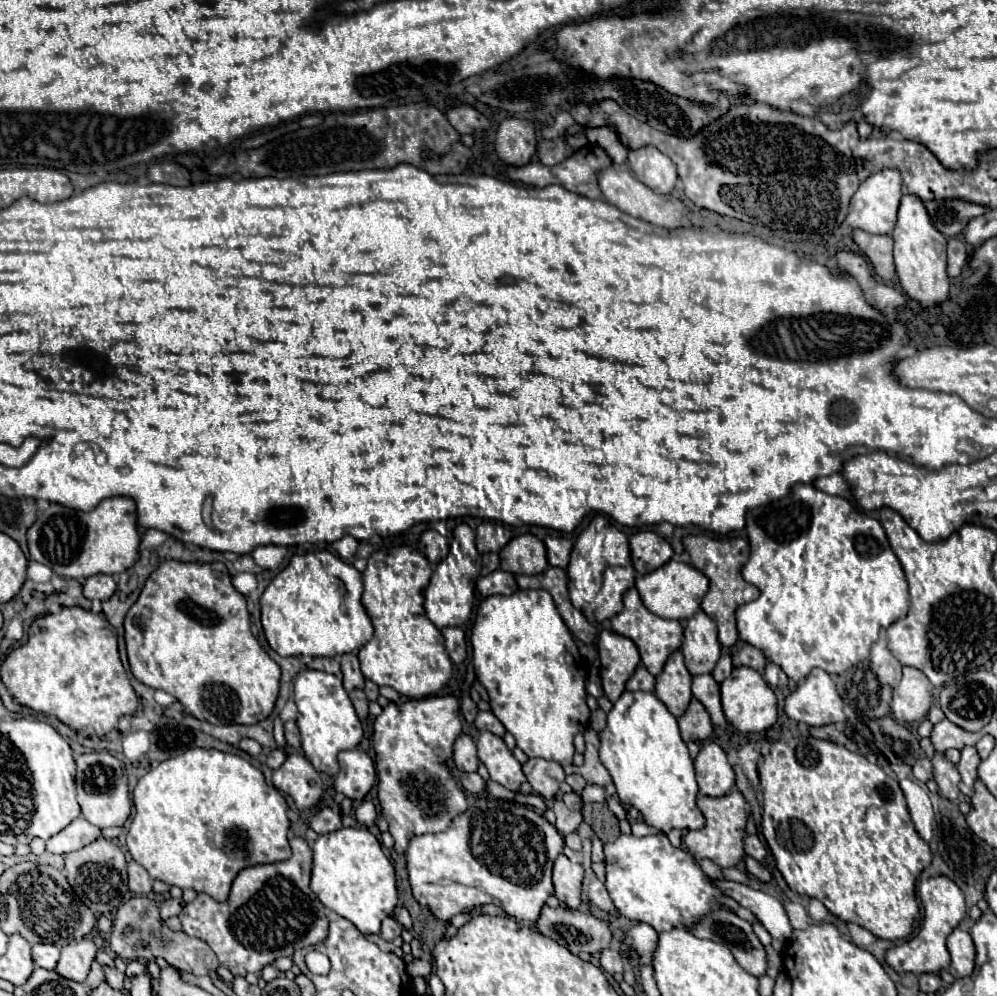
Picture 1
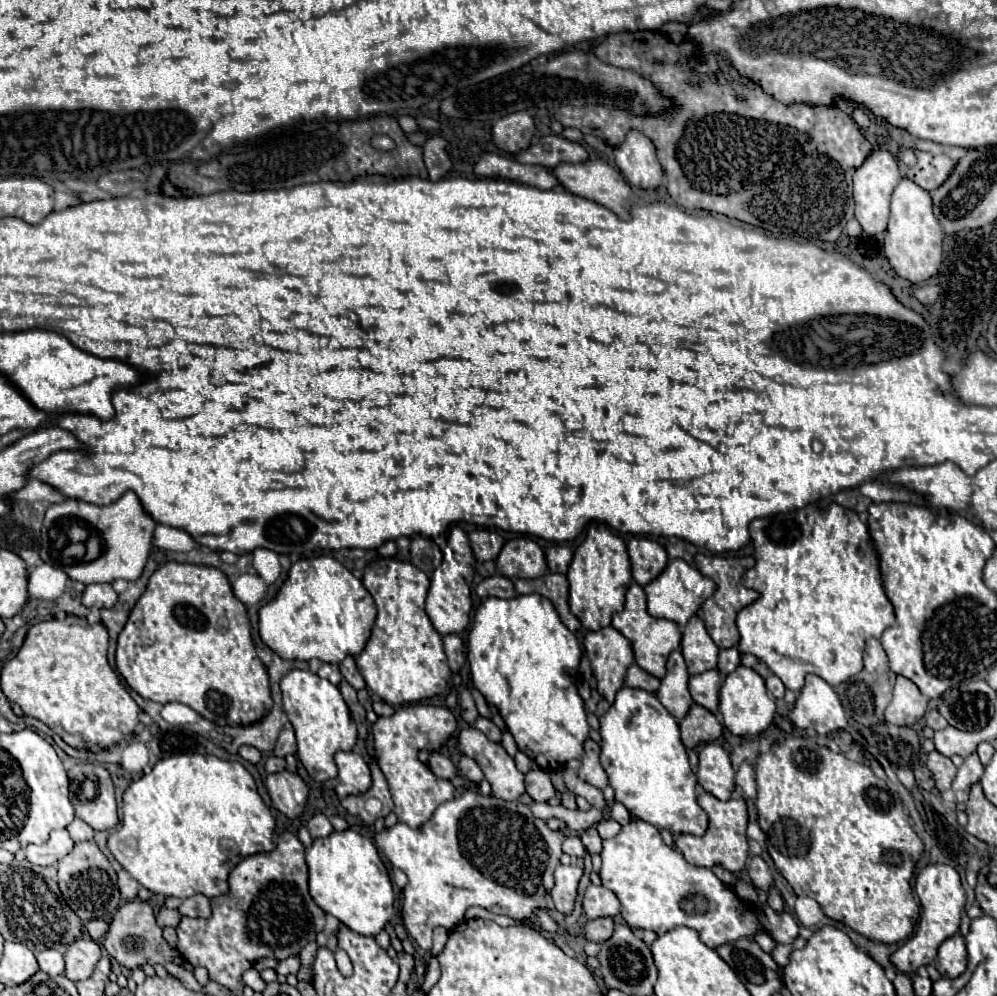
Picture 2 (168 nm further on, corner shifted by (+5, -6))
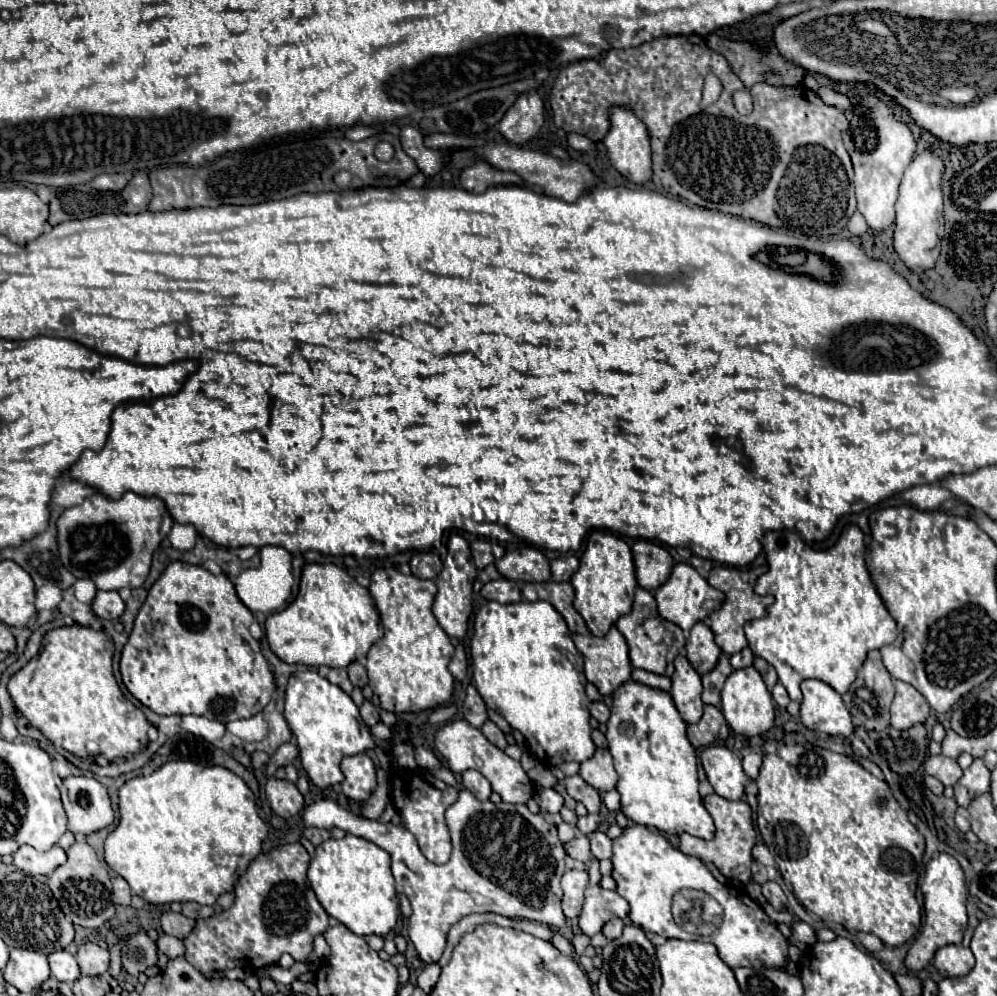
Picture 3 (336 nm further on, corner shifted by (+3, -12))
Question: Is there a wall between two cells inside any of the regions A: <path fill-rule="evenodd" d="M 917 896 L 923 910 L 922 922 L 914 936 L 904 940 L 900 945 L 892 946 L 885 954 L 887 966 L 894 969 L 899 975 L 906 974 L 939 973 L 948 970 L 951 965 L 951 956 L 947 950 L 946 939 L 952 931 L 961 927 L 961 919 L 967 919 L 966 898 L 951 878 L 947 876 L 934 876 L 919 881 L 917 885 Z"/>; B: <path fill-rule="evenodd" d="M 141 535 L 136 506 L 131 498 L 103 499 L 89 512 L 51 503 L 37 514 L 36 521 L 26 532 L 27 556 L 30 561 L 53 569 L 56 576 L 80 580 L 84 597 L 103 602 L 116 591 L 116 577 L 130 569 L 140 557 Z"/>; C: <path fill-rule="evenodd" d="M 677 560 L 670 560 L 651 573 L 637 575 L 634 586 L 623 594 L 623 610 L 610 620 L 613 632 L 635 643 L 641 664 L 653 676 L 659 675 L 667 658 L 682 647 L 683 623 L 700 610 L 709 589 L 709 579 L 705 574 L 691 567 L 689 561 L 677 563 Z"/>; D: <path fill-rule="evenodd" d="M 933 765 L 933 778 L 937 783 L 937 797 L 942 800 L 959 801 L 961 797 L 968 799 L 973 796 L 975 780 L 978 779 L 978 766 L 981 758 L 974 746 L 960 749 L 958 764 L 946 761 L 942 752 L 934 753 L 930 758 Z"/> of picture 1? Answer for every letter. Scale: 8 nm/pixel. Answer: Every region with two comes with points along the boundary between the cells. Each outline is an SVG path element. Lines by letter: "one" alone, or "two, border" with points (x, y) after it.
A: one
B: two, border (115, 577), (110, 574), (99, 573), (87, 576), (81, 581)
C: two, border (634, 585), (640, 600), (654, 614), (664, 618), (675, 618), (682, 623)
D: two, border (956, 764), (960, 775), (957, 786), (961, 796)

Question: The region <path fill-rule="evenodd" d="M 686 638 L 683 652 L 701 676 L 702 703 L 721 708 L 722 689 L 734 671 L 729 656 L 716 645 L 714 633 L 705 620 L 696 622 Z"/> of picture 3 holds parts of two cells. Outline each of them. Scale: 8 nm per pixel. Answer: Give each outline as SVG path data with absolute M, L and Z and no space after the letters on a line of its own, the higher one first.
M705 620L696 622L686 638L683 652L696 673L704 676L712 672L716 665L719 665L722 650L716 645L714 633L707 622Z
M722 652L719 660L719 665L715 669L701 676L702 684L702 703L712 705L713 707L721 708L721 694L726 679L732 674L734 669L730 665L729 656Z

